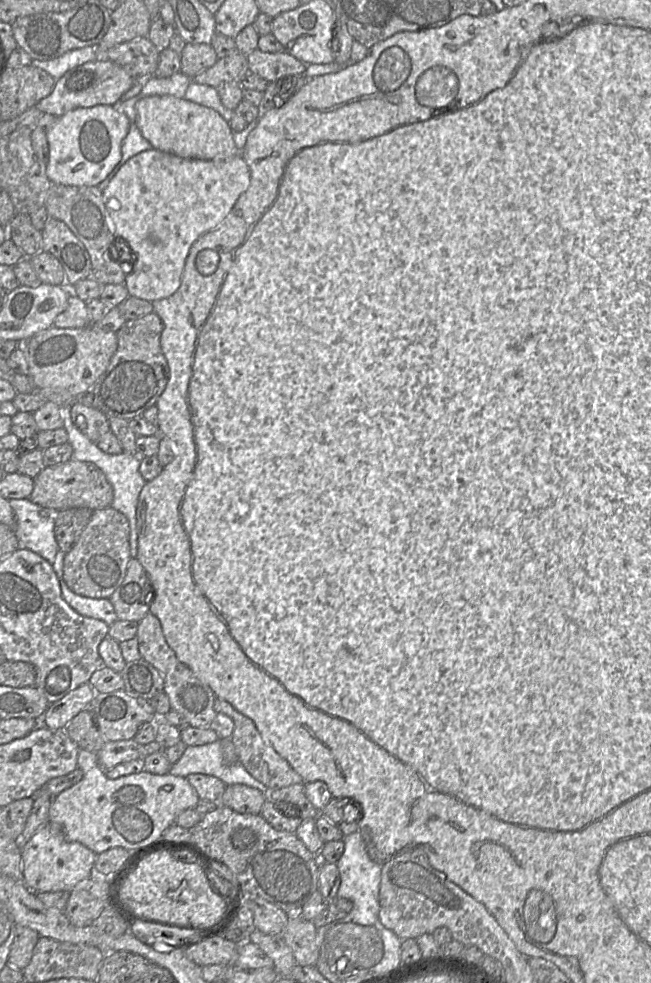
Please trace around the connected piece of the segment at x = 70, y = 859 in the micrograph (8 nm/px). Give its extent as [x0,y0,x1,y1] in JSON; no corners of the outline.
[22,822,97,893]

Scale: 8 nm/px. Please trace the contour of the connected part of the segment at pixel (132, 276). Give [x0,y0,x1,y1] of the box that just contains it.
[102,149,250,302]

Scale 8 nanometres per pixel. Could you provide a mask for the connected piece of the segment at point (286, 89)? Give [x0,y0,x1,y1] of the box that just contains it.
[260,73,314,113]

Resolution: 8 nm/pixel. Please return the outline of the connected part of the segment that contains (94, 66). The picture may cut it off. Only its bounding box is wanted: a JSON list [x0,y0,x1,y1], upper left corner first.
[36,61,135,116]

